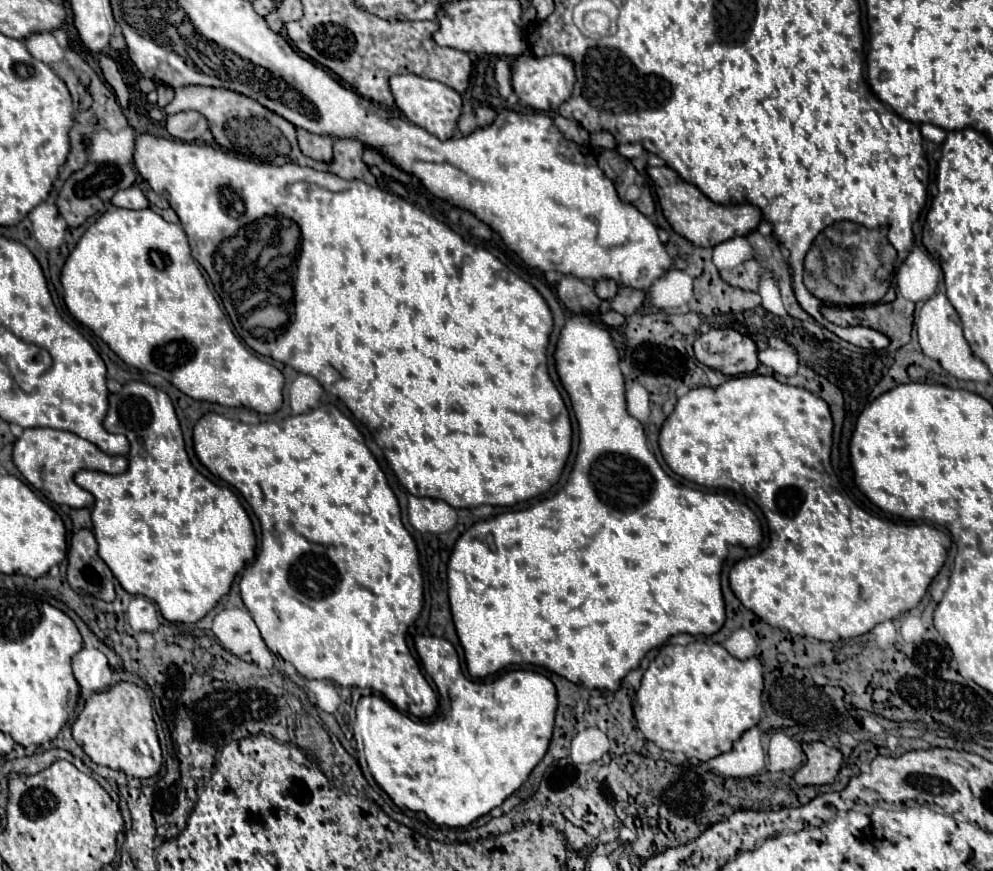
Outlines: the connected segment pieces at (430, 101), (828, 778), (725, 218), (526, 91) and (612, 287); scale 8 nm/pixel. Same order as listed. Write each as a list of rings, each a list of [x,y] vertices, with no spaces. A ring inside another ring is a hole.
[[[403,74],[403,76],[393,76],[391,80],[391,90],[393,90],[393,96],[395,96],[395,102],[397,102],[397,108],[413,122],[417,124],[419,128],[427,130],[429,134],[437,136],[439,140],[449,140],[453,138],[455,134],[455,128],[457,128],[457,120],[461,116],[461,96],[441,84],[441,82],[435,82],[435,80],[427,80],[427,78],[421,78],[421,76],[415,76],[415,74]]]
[[[809,742],[803,744],[803,752],[807,756],[807,764],[801,766],[793,780],[797,786],[821,786],[821,784],[833,784],[833,778],[837,776],[843,756],[835,748],[827,748],[823,742]]]
[[[663,166],[663,168],[649,168],[647,170],[653,184],[655,184],[655,192],[659,198],[659,206],[665,214],[665,218],[669,220],[669,224],[673,226],[673,230],[681,236],[685,236],[689,242],[693,242],[695,246],[703,246],[703,248],[713,248],[729,238],[735,236],[747,236],[749,232],[753,232],[759,222],[763,220],[763,214],[757,206],[745,202],[745,204],[733,204],[733,206],[721,206],[711,202],[697,186],[685,182],[673,168]]]
[[[551,54],[551,56],[519,56],[513,64],[513,90],[515,94],[533,106],[539,112],[551,112],[557,110],[565,100],[571,98],[573,84],[575,84],[575,68],[573,62],[563,54]]]
[[[599,280],[599,282],[595,282],[593,286],[595,286],[597,296],[603,298],[603,300],[605,300],[605,298],[613,300],[613,298],[617,296],[617,284],[615,284],[613,280]]]

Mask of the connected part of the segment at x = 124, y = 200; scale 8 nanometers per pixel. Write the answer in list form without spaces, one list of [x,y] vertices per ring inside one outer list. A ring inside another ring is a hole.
[[[131,186],[131,188],[125,188],[125,190],[117,192],[113,196],[111,204],[119,206],[119,208],[129,208],[129,210],[141,210],[141,208],[149,206],[149,200],[145,198],[145,194],[141,192],[139,186]]]

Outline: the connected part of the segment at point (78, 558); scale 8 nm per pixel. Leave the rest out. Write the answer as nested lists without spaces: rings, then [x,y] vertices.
[[[79,530],[71,538],[67,582],[77,594],[89,594],[105,602],[115,600],[113,574],[97,554],[97,540],[91,530]]]

